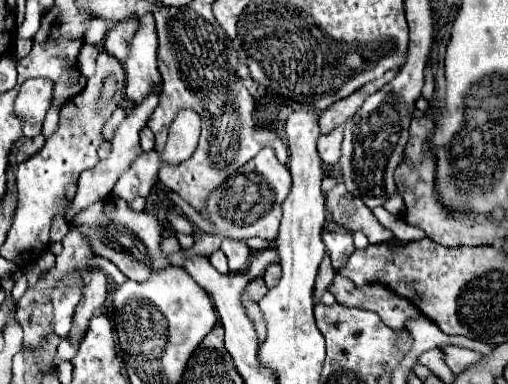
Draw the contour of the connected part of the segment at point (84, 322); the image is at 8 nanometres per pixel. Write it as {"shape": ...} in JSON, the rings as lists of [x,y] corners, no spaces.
{"shape":[[[94,268],[90,272],[90,278],[88,278],[84,290],[82,290],[82,300],[76,306],[74,320],[72,320],[72,328],[64,336],[66,340],[72,342],[72,346],[78,346],[78,342],[80,342],[84,330],[88,328],[88,322],[94,316],[96,308],[100,308],[106,302],[106,296],[108,296],[108,288],[106,286],[108,286],[106,276],[102,274],[102,270],[96,270]]]}

